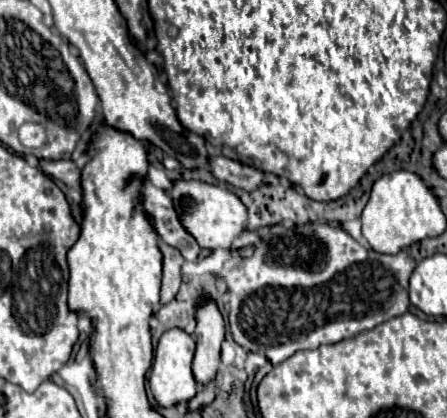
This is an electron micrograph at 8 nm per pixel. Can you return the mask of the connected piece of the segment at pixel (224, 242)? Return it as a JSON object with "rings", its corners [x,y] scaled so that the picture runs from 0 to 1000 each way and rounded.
{"rings":[[[394,433],[380,457],[398,529],[438,572],[452,596],[515,596],[523,572],[555,548],[555,505],[528,462],[497,443],[465,443],[452,433]]]}

